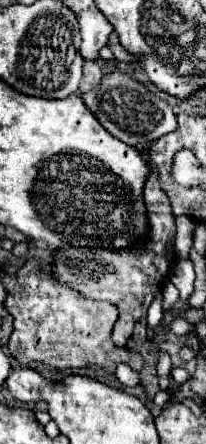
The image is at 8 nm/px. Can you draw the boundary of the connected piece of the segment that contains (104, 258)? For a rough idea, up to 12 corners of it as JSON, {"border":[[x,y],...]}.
{"border":[[155,165],[145,183],[151,237],[121,251],[57,251],[51,269],[119,307],[125,345],[167,281],[175,215]]}

